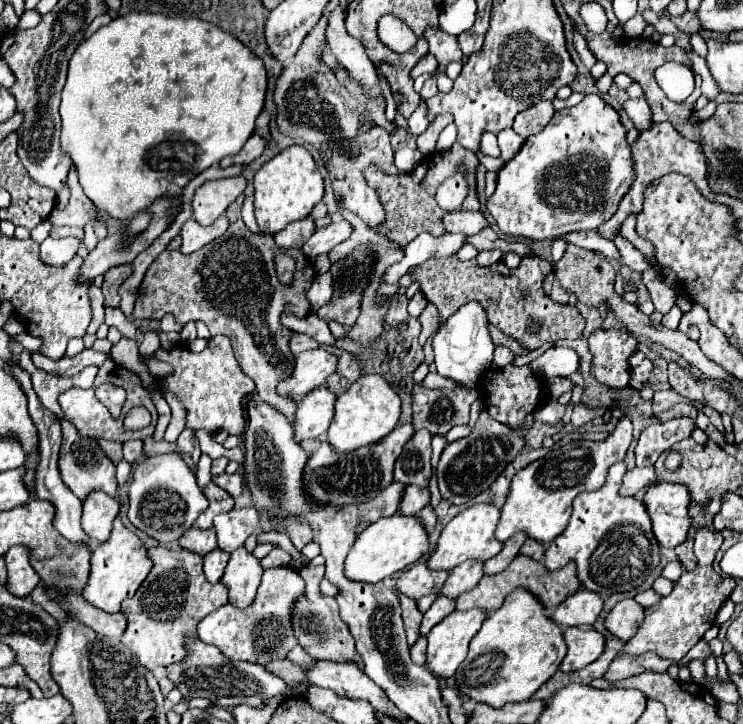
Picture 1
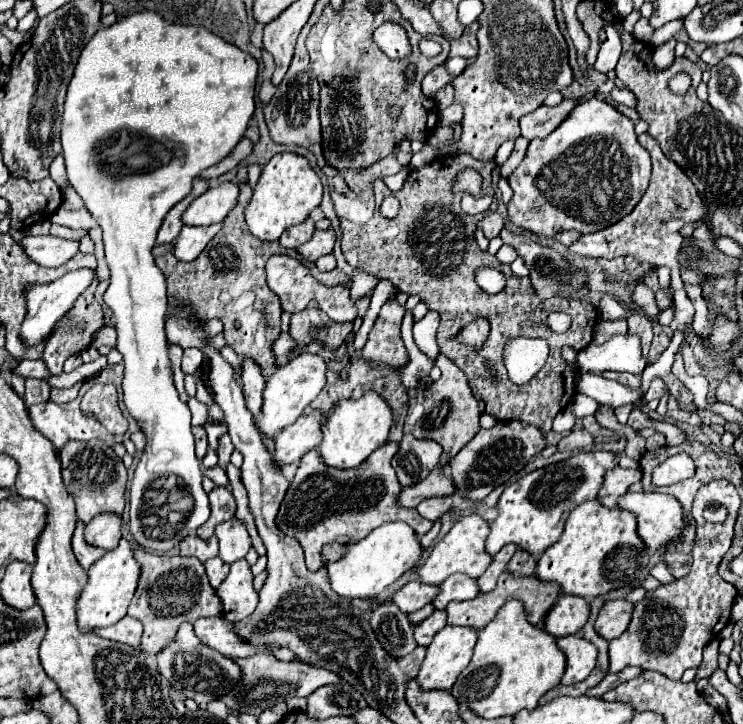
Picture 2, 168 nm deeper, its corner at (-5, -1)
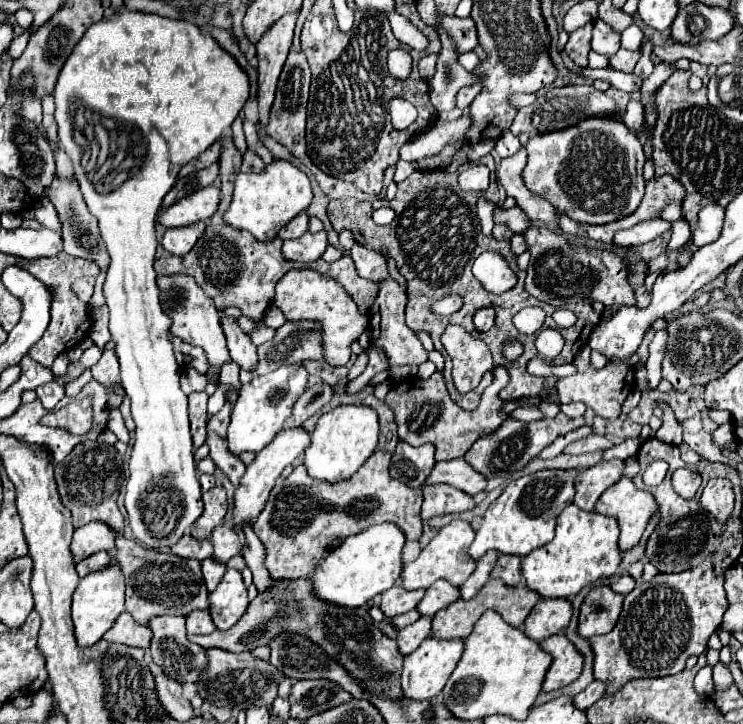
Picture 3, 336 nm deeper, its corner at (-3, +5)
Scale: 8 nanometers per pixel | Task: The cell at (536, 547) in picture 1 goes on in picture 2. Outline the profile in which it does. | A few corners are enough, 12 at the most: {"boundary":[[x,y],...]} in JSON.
{"boundary":[[516,550],[506,570],[514,576],[534,576],[536,558]]}

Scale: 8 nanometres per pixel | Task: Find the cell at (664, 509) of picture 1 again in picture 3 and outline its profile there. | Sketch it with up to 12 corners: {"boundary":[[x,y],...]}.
{"boundary":[[622,476],[594,510],[618,518],[620,550],[640,542],[658,502]]}

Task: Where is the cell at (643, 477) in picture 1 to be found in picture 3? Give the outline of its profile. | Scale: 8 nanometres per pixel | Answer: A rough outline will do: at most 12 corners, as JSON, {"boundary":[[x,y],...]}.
{"boundary":[[624,460],[598,462],[576,482],[574,504],[594,510],[600,494],[620,480]]}

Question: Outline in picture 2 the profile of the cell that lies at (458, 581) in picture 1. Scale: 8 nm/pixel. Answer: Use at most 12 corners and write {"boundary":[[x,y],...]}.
{"boundary":[[452,574],[440,584],[432,600],[444,610],[452,600],[472,600],[478,594],[476,580]]}

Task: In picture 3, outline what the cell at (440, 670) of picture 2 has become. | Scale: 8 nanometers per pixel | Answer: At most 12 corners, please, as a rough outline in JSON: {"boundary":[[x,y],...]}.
{"boundary":[[428,636],[408,654],[404,696],[432,700],[464,652],[462,638]]}

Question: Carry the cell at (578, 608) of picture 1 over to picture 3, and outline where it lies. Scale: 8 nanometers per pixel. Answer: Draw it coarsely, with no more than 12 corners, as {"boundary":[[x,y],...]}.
{"boundary":[[542,598],[524,632],[542,642],[564,632],[572,618],[566,598]]}

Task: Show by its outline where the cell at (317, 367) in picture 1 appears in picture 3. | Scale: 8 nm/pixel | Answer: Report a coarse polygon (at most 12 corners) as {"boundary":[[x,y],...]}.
{"boundary":[[304,364],[240,388],[228,450],[260,452],[306,390]]}

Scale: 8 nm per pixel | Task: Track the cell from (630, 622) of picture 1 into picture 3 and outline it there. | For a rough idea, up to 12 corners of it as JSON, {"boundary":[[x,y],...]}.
{"boundary":[[592,588],[580,610],[584,638],[610,632],[624,596]]}

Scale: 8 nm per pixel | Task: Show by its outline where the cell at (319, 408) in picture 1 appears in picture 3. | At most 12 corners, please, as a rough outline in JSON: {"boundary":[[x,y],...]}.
{"boundary":[[302,426],[284,428],[256,454],[234,494],[238,528],[254,522],[278,476],[310,446]]}

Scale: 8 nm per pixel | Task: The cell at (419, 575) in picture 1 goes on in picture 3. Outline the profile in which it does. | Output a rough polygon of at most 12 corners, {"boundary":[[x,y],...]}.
{"boundary":[[392,586],[382,594],[380,610],[396,618],[418,606],[426,590]]}

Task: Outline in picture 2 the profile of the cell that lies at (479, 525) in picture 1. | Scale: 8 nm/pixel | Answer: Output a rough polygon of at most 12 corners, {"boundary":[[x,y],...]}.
{"boundary":[[460,518],[418,568],[420,582],[440,586],[454,572],[478,578],[490,524]]}

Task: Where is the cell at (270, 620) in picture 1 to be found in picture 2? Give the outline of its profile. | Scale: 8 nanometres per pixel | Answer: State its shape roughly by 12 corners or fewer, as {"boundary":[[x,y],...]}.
{"boundary":[[222,616],[200,618],[200,642],[224,656],[244,658],[266,650],[242,642]]}

